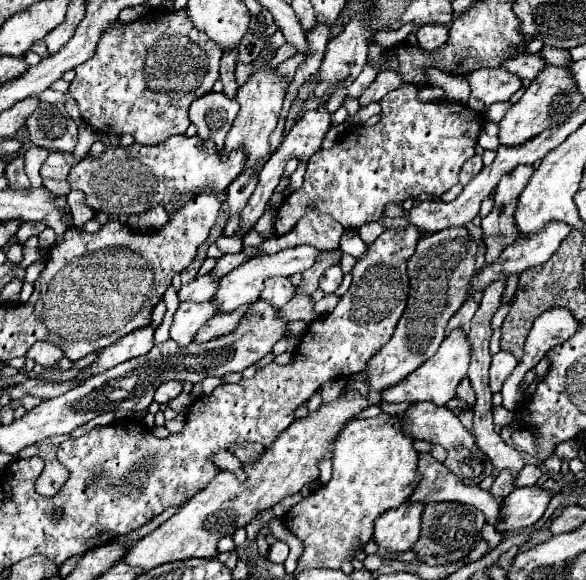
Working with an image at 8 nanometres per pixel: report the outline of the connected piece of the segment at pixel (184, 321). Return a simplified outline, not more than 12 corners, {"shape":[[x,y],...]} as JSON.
{"shape":[[214,300],[180,302],[170,338],[190,344],[198,330],[218,312]]}

